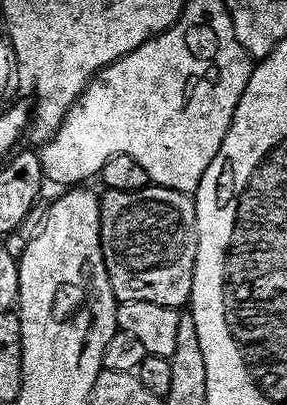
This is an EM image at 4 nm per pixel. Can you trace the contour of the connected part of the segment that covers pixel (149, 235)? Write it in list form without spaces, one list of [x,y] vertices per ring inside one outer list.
[[[147,185],[139,191],[103,190],[100,245],[115,299],[124,303],[152,301],[175,309],[189,304],[198,230],[194,200],[187,192],[157,185]]]

